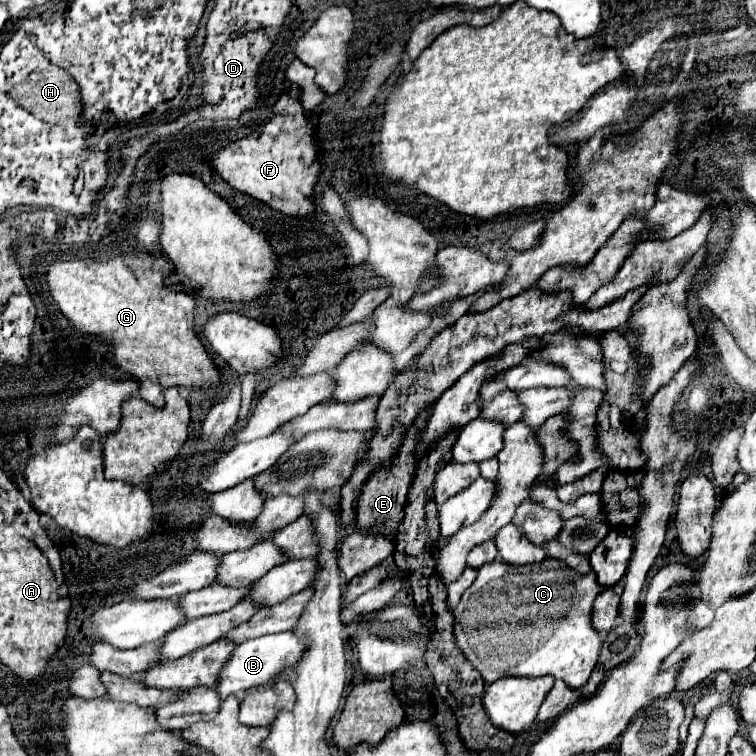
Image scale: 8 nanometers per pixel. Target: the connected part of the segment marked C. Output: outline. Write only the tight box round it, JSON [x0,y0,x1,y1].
[454,560,602,688]

